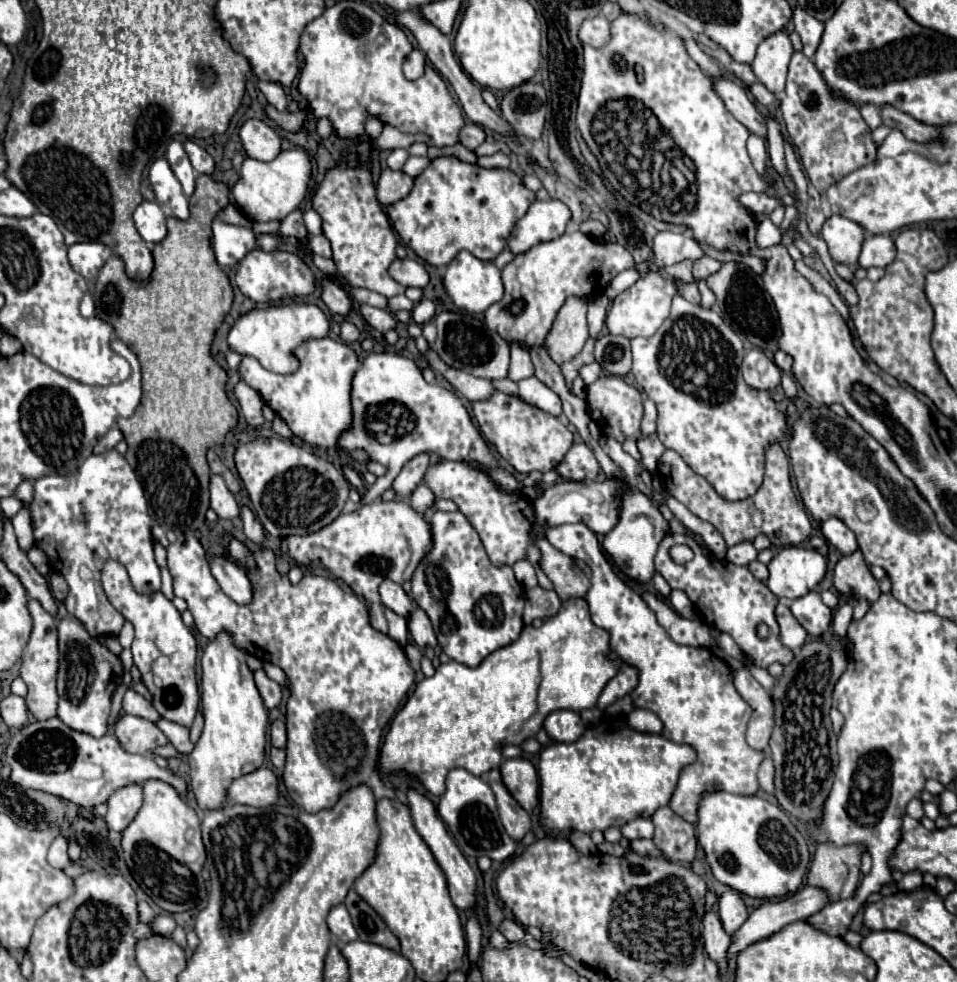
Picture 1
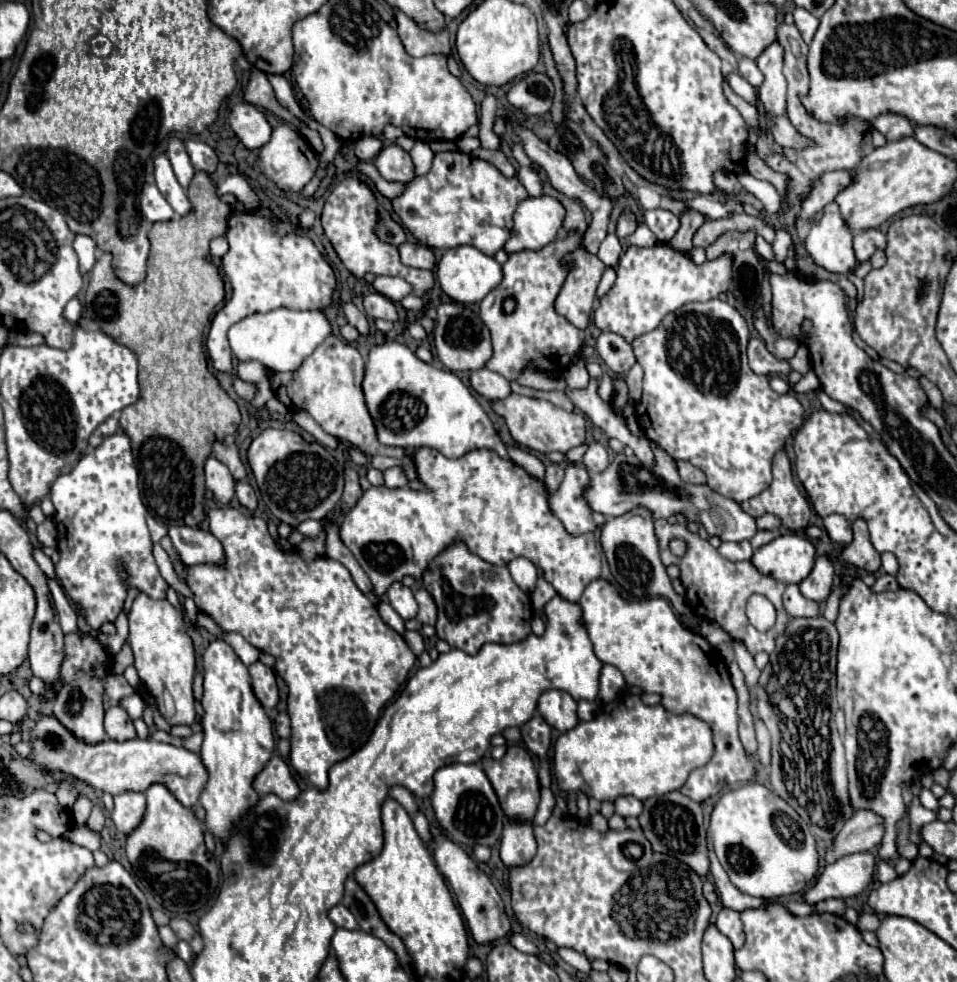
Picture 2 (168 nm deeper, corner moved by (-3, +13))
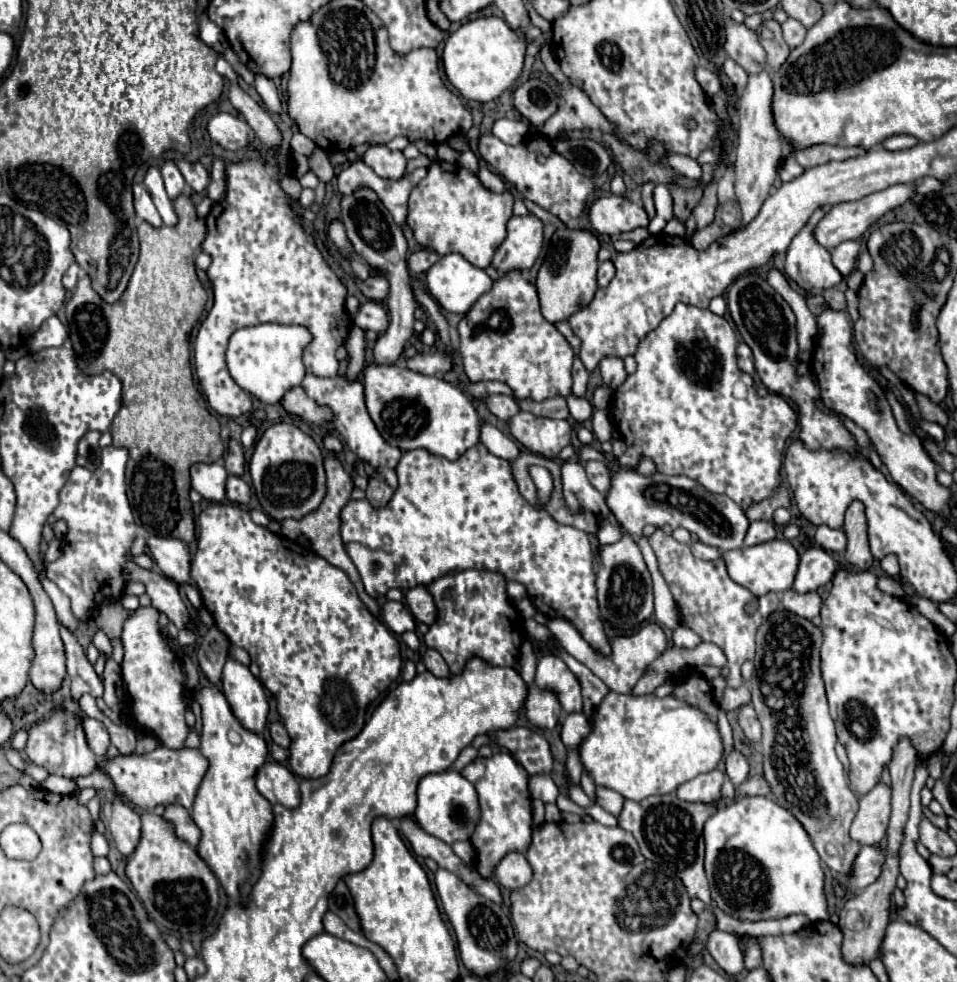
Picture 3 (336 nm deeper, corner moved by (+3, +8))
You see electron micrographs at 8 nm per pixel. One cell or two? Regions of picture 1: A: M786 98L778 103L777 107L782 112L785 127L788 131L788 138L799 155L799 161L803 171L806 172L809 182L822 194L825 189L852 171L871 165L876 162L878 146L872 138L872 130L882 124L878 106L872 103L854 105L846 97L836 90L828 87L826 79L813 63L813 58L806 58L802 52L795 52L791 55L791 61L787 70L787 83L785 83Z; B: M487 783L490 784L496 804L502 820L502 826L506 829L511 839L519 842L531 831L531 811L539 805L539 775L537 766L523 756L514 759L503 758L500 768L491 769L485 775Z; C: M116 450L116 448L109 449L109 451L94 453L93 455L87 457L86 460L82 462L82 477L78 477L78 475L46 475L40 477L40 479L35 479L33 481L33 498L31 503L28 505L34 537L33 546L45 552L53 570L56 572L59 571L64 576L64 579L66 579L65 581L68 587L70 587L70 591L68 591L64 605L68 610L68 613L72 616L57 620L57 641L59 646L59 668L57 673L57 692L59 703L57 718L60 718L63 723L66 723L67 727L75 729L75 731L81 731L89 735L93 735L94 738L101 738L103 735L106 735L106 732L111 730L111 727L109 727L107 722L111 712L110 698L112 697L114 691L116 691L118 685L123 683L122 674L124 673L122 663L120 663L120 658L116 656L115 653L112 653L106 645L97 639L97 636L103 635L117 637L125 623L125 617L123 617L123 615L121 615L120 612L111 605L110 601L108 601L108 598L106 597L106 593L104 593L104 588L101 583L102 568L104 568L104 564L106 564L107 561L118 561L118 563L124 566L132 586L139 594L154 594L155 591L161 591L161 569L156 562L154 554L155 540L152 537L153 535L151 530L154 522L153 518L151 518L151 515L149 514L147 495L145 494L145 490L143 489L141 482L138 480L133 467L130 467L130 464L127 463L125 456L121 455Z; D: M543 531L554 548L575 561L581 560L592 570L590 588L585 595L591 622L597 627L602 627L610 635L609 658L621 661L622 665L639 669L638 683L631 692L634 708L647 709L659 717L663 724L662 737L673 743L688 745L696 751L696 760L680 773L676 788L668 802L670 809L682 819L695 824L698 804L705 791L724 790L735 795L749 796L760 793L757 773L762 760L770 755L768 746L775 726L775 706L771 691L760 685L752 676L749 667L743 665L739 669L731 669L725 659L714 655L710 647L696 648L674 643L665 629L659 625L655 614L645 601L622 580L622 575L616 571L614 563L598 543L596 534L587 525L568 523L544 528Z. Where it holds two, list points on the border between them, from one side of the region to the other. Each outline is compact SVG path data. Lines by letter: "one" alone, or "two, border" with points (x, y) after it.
A: two, border (859, 106), (859, 115), (872, 129)
B: two, border (499, 768), (501, 780), (509, 794), (530, 812)
C: two, border (72, 616), (77, 618), (91, 634), (96, 636)
D: two, border (733, 670), (733, 685), (750, 707), (745, 740), (755, 749), (767, 749)

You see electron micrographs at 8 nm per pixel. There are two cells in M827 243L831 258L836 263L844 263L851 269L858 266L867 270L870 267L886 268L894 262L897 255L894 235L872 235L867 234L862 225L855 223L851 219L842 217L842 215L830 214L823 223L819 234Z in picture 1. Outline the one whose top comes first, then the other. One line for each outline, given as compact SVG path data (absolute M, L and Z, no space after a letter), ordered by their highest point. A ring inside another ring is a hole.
M830 214L823 223L819 236L826 241L834 262L856 269L866 234L862 225L855 221L842 215Z
M866 234L858 266L867 270L870 267L886 268L894 262L897 255L894 235Z

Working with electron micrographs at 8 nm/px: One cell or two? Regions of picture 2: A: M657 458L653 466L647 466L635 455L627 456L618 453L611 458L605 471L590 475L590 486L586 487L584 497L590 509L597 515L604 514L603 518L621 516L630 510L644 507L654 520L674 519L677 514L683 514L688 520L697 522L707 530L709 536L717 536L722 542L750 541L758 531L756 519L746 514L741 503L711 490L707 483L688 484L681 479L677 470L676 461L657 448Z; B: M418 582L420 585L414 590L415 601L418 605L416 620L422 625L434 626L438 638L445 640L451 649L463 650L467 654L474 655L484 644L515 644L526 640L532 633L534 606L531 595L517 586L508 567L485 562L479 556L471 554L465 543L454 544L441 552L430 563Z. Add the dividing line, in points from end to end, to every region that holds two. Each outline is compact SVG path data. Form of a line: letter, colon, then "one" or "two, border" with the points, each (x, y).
A: one
B: two, border (419, 585), (432, 597), (436, 607), (437, 617), (434, 626)

